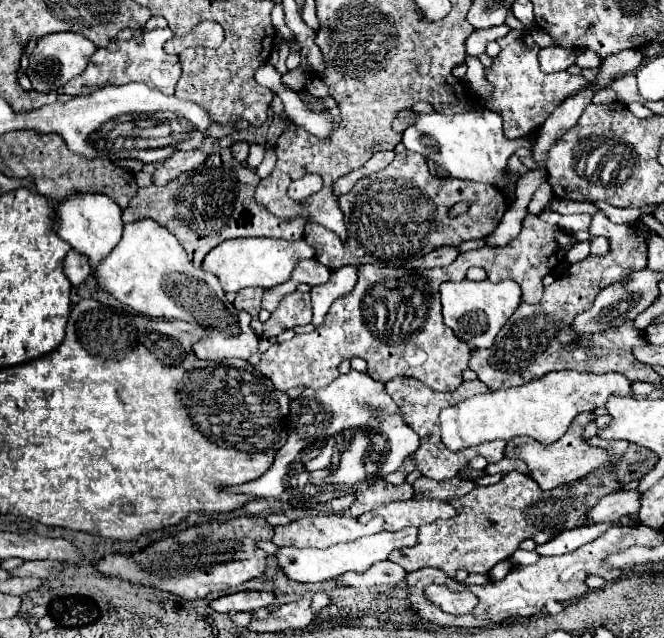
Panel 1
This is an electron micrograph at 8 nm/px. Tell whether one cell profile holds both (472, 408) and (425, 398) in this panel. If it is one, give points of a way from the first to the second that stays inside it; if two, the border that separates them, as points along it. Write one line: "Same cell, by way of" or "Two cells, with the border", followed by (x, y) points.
Two cells, with the border (489, 390), (485, 394), (478, 394), (459, 404), (448, 406), (440, 412), (437, 423), (439, 424), (442, 442), (444, 443)

